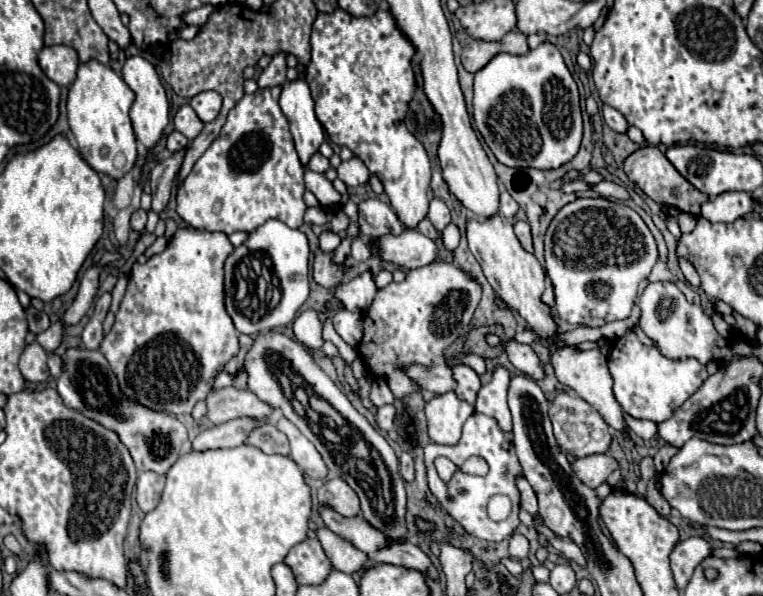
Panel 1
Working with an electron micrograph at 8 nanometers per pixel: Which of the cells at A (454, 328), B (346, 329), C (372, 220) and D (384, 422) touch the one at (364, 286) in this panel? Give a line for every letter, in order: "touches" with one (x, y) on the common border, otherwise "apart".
A: touches (371, 303)
B: touches (352, 311)
C: apart
D: apart

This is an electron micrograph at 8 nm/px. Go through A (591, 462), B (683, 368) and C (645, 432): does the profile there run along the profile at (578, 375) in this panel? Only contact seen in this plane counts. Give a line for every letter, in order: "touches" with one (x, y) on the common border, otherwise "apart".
A: apart
B: touches (612, 385)
C: touches (623, 420)

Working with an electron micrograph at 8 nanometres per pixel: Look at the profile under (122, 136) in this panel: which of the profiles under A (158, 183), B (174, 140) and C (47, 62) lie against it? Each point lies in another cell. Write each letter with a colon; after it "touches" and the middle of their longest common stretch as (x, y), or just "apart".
A: apart
B: apart
C: touches (76, 74)

